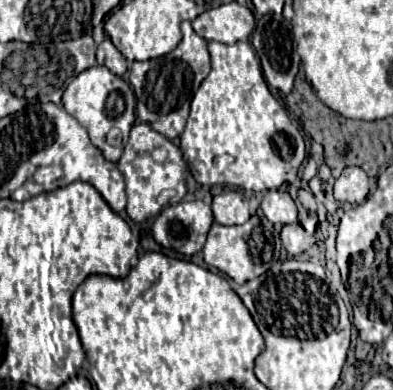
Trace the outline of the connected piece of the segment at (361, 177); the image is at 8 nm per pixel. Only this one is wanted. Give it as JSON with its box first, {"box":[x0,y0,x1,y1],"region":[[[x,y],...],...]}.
{"box":[335,167,369,203],"region":[[[347,167],[335,181],[335,199],[343,203],[363,203],[369,193],[369,177],[361,167]]]}

